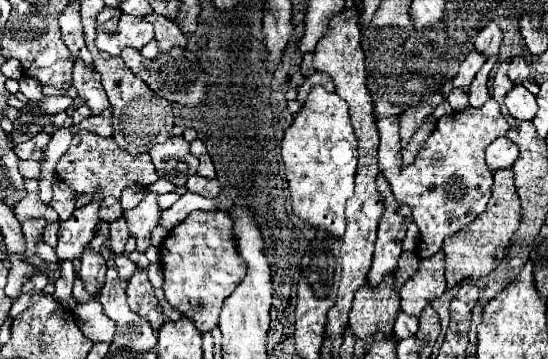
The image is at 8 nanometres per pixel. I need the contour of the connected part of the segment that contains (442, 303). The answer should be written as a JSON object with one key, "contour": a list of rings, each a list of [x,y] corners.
{"contour":[[[449,289],[449,291],[445,291],[441,297],[437,297],[433,303],[431,303],[431,307],[437,311],[437,315],[439,315],[439,319],[441,319],[441,323],[443,323],[443,327],[447,325],[447,317],[449,317],[449,301],[451,301],[451,297],[453,297],[453,291]]]}

